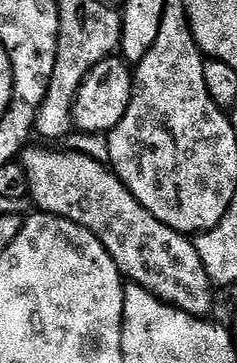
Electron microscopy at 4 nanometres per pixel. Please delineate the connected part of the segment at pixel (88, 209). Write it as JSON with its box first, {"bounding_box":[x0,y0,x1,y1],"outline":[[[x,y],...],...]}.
{"bounding_box":[20,146,215,316],"outline":[[[27,146],[20,162],[27,173],[29,198],[39,212],[59,215],[88,229],[108,249],[127,280],[144,287],[166,303],[189,315],[209,316],[214,307],[215,284],[200,261],[194,239],[189,234],[164,225],[120,181],[105,162],[82,151],[53,151],[53,146]]]}

